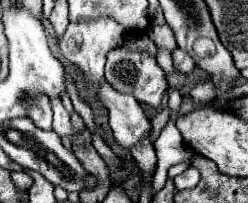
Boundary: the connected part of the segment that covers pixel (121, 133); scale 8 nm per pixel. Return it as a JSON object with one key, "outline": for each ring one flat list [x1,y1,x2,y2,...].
{"outline":[[107,83,101,85,99,97,109,109,109,125,121,147,131,151,143,141,143,137,151,133,151,121,147,119,145,111,135,101,135,97,119,93]]}

